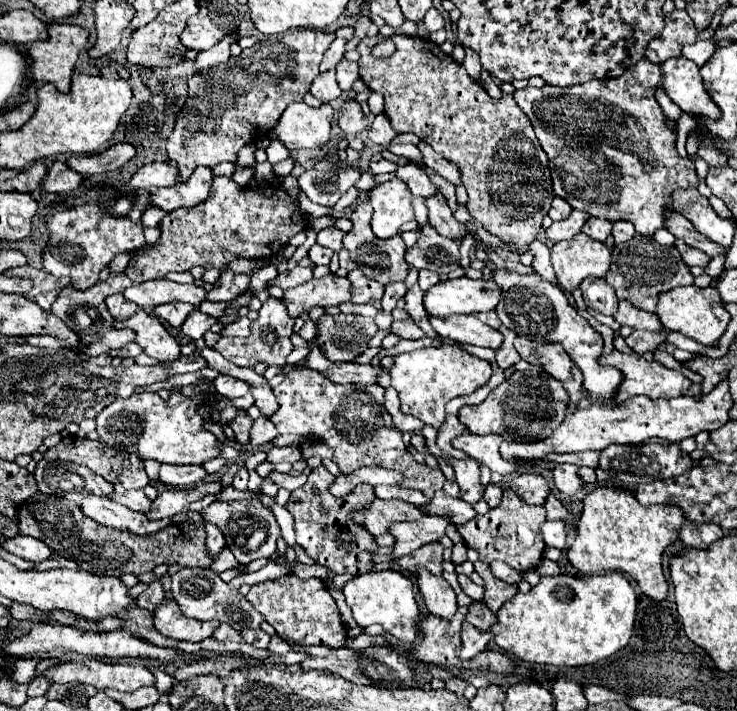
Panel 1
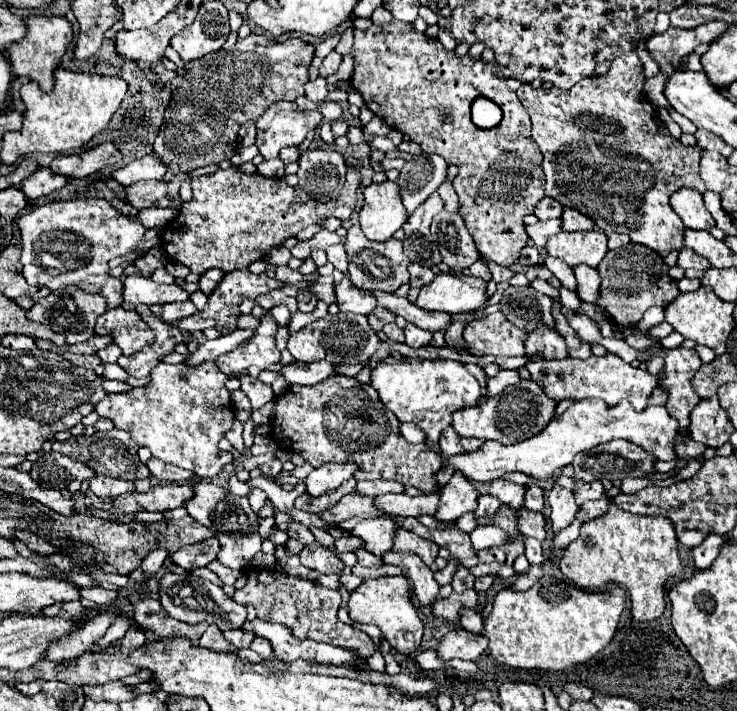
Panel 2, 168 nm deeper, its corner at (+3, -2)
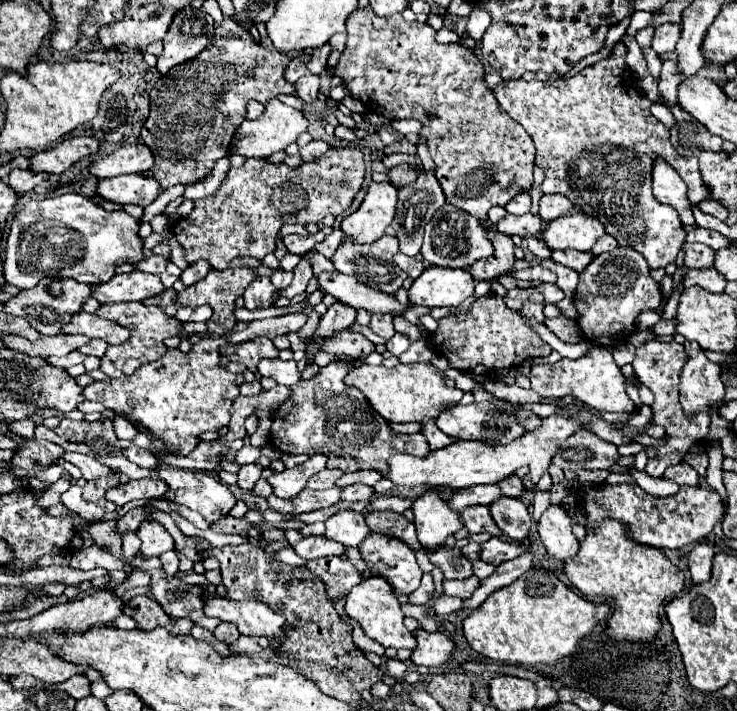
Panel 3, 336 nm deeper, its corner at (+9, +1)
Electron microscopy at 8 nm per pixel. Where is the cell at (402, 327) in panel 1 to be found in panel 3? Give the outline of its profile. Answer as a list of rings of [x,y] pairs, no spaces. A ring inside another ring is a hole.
[[[372,314],[370,328],[372,328],[378,336],[382,336],[384,340],[390,340],[390,338],[394,336],[394,332],[396,332],[390,314]]]

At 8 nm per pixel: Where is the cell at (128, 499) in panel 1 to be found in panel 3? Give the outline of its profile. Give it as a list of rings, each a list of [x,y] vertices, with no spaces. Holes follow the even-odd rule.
[[[66,452],[64,454],[64,460],[78,466],[82,470],[82,476],[86,480],[92,480],[92,478],[100,478],[100,476],[108,476],[108,472],[112,472],[112,468],[104,466],[102,462],[94,460],[92,456],[86,456],[86,454],[78,454],[78,452]]]

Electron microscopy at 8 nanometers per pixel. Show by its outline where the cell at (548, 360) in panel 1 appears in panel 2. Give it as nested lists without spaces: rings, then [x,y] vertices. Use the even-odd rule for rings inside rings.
[[[544,325],[536,327],[526,341],[526,357],[540,355],[544,359],[562,359],[562,357],[568,357],[566,349],[568,347],[566,347],[562,335]]]

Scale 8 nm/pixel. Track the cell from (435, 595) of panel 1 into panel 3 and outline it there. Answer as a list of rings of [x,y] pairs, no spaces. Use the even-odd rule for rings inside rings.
[[[372,532],[360,544],[360,552],[372,566],[372,574],[384,576],[394,588],[396,596],[408,596],[420,586],[422,570],[416,564],[414,552],[402,540]]]

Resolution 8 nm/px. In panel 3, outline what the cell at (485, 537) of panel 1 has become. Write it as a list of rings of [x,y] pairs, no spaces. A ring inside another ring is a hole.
[[[490,538],[482,544],[482,550],[480,550],[480,560],[484,562],[490,562],[494,566],[506,562],[506,560],[512,560],[516,556],[522,554],[522,548],[516,548],[508,542],[504,542],[502,538]]]

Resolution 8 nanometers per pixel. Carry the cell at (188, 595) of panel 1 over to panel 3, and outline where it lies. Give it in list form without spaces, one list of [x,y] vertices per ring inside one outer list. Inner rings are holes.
[[[138,552],[138,556],[130,564],[146,570],[152,576],[150,594],[170,618],[190,618],[194,624],[206,630],[214,630],[214,626],[220,622],[216,618],[204,616],[204,596],[200,596],[200,586],[186,584],[176,576],[166,576],[158,556],[144,560]]]

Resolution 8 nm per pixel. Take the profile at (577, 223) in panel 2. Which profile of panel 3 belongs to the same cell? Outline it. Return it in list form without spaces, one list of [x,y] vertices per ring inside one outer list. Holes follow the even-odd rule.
[[[544,194],[540,200],[540,216],[546,218],[546,222],[556,220],[560,216],[566,216],[572,210],[574,210],[572,202],[560,194]]]

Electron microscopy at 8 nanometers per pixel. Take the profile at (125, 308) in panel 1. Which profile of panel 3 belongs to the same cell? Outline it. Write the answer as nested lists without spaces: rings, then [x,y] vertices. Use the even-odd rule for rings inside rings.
[[[64,194],[48,200],[32,200],[22,210],[18,210],[12,220],[12,230],[6,244],[4,278],[8,284],[18,288],[32,288],[34,282],[38,282],[40,278],[46,278],[48,274],[74,278],[76,282],[82,282],[88,286],[104,284],[114,276],[116,260],[130,258],[130,262],[138,262],[142,258],[144,242],[138,236],[138,228],[140,228],[140,222],[128,216],[124,210],[108,212],[100,204],[80,194]]]

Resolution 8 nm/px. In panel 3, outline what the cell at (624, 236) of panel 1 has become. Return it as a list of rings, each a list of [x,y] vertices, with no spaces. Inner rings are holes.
[[[604,234],[596,244],[594,244],[594,248],[592,248],[592,252],[594,254],[602,254],[602,252],[612,252],[614,248],[616,248],[618,244],[616,244],[616,240],[612,240],[612,236],[608,236],[608,234]]]

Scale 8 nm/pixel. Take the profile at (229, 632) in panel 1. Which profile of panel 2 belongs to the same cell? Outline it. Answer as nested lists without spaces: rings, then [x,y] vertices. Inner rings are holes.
[[[210,625],[204,635],[200,637],[200,647],[206,649],[214,649],[216,652],[235,653],[237,648],[231,643],[226,643],[226,639],[222,637],[222,631],[214,625]]]

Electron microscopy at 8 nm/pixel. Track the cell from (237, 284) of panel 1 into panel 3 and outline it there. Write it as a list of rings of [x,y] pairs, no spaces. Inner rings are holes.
[[[198,260],[198,262],[190,264],[190,266],[188,266],[188,270],[184,270],[184,272],[182,272],[180,280],[184,282],[184,286],[192,286],[192,284],[200,282],[208,272],[210,272],[210,264],[208,264],[206,260]]]

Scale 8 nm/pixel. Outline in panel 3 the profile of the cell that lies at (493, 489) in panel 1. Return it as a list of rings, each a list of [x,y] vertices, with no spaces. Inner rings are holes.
[[[476,504],[472,508],[464,508],[464,512],[460,512],[464,526],[468,528],[468,532],[476,534],[476,532],[488,532],[492,536],[502,536],[504,540],[510,540],[508,536],[504,536],[504,532],[500,532],[500,528],[496,528],[496,522],[492,522],[492,514],[488,506]]]

